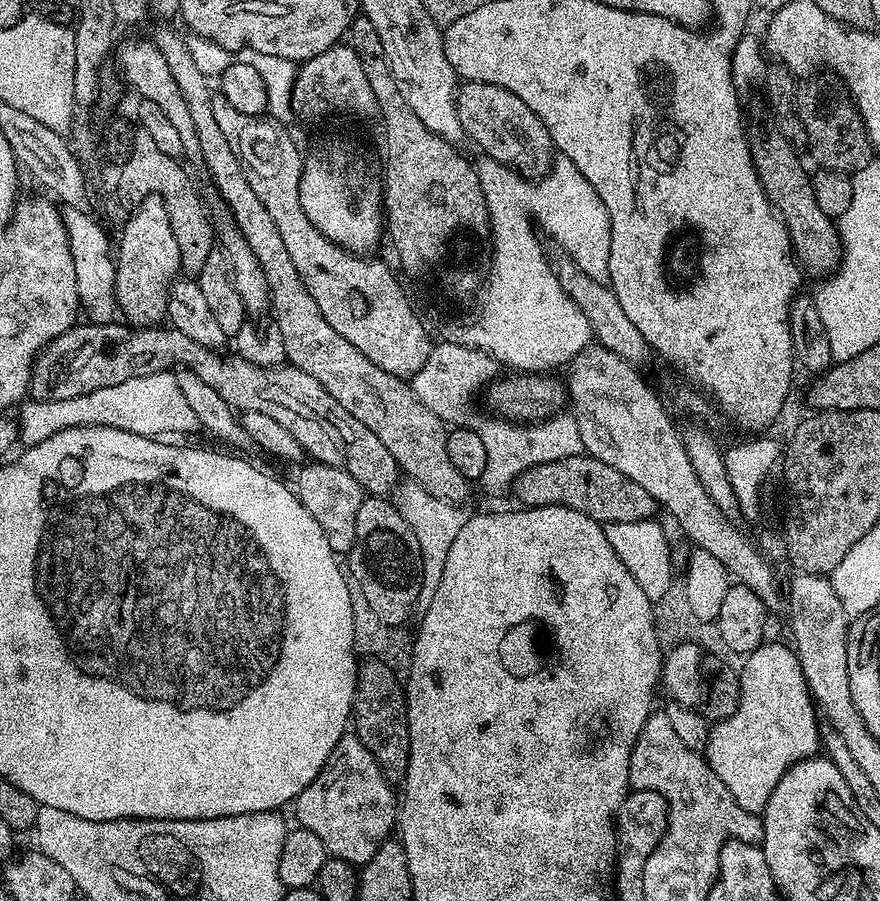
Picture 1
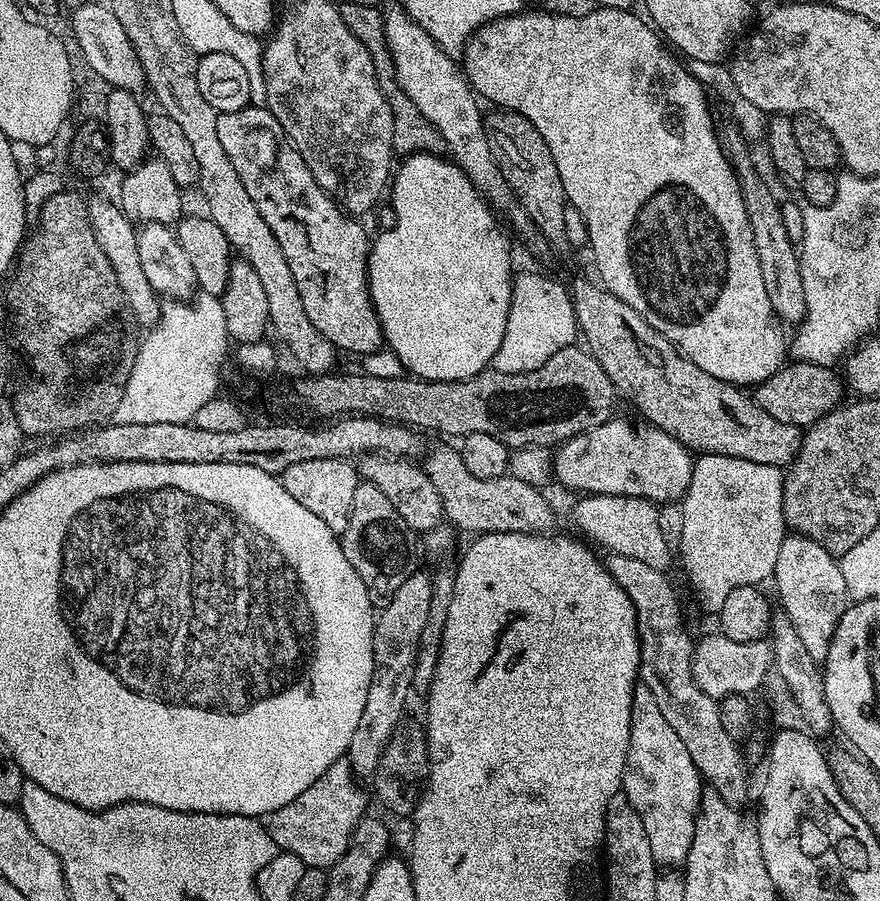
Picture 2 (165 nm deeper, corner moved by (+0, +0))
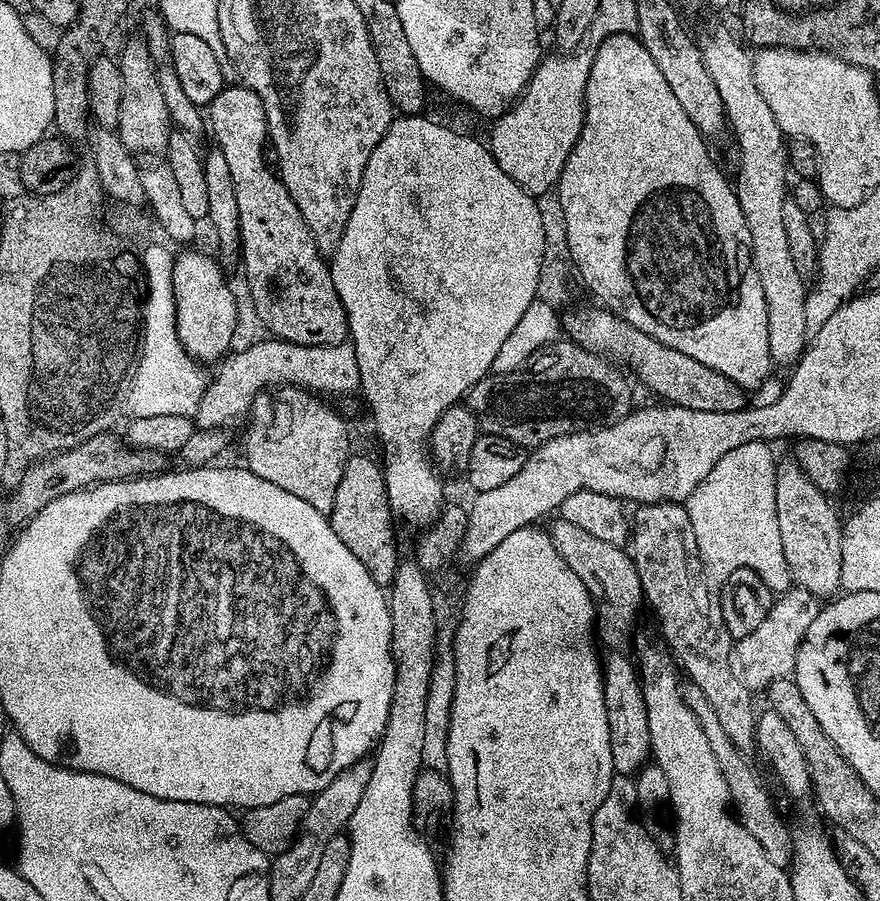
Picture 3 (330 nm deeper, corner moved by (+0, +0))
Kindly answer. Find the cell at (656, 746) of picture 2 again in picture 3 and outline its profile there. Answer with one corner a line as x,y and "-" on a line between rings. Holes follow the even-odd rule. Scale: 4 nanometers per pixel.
612,650
602,660
604,678
604,701
606,718
610,722
610,754
613,769
619,775
632,776
649,763
652,751
650,722
646,718
646,698
640,685
640,674
635,663
632,664
620,650

